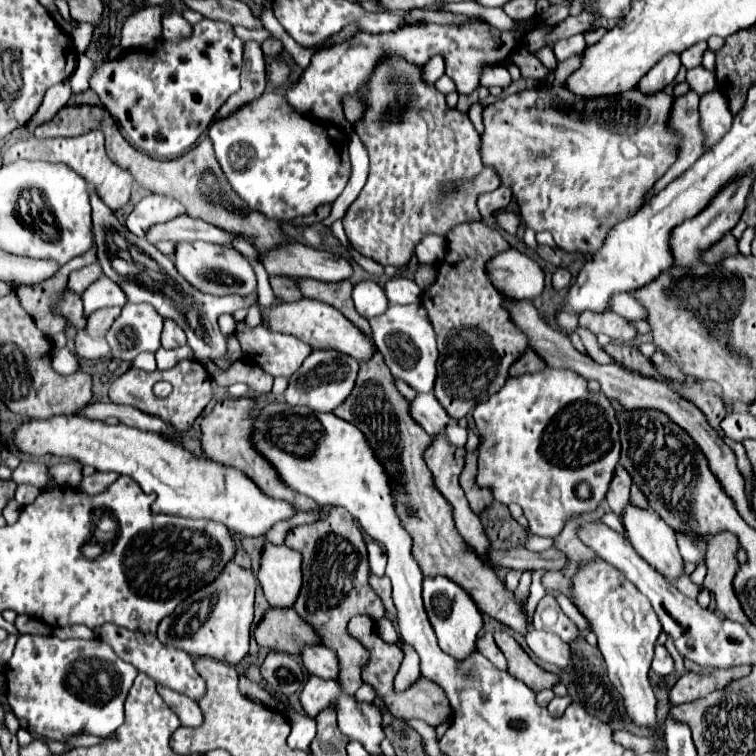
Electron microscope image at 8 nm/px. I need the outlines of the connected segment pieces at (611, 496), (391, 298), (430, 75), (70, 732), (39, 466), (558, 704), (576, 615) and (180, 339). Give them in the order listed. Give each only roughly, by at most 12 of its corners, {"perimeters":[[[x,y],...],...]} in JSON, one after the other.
{"perimeters":[[[618,464],[606,500],[614,514],[630,502],[632,478]],[[404,276],[384,286],[390,304],[412,304],[422,294],[418,284]],[[436,55],[422,69],[422,80],[434,85],[445,71],[442,56]],[[18,636],[6,700],[34,740],[108,736],[138,670],[100,640]],[[20,462],[12,472],[16,484],[44,488],[48,466],[42,462]],[[570,696],[552,698],[548,712],[552,716],[562,716],[570,706]],[[554,596],[560,608],[579,628],[588,629],[586,619],[569,598]],[[164,320],[162,348],[186,344],[184,330],[174,320]]]}

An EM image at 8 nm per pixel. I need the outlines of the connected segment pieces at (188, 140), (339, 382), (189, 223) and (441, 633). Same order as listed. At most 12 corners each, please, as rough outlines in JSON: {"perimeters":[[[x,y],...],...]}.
{"perimeters":[[[244,42],[130,48],[90,88],[124,138],[172,160],[240,90]],[[314,350],[290,378],[286,404],[334,412],[356,384],[358,362]],[[188,214],[154,226],[146,238],[232,244],[242,236]],[[444,576],[424,578],[424,606],[442,652],[476,652],[482,616]]]}

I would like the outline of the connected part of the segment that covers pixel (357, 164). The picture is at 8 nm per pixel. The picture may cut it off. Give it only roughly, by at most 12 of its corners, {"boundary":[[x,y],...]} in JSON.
{"boundary":[[356,132],[350,136],[352,174],[344,192],[322,220],[330,226],[340,220],[360,194],[368,176],[368,154]]}

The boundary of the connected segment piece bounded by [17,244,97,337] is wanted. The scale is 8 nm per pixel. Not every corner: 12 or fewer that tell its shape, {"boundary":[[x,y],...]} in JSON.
{"boundary":[[96,245],[52,278],[18,289],[21,306],[46,336],[64,331],[52,310],[72,271],[97,262]]}

